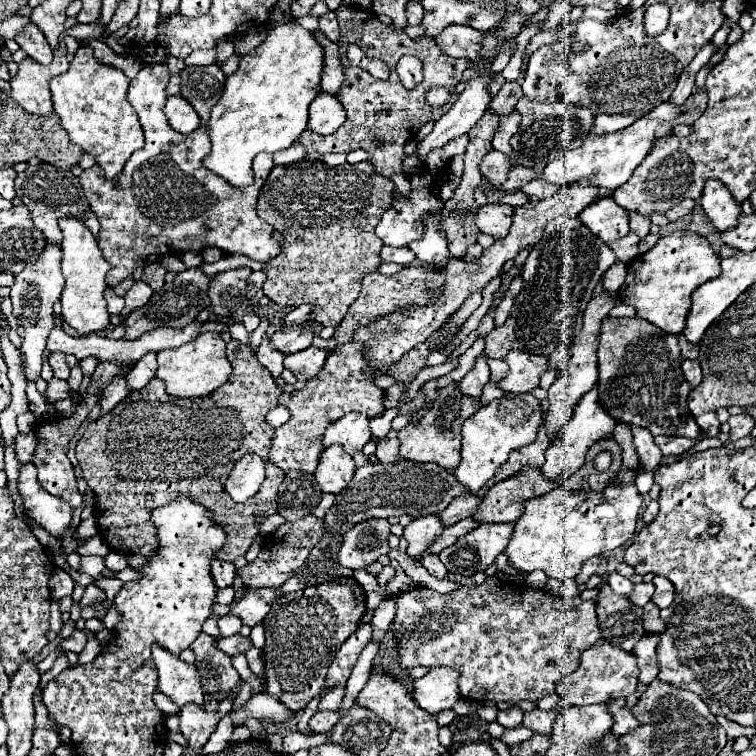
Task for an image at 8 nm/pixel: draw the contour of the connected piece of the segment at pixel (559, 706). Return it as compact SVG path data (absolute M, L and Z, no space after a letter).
M558 701L554 709L550 711L542 711L542 709L532 709L532 711L526 711L524 713L524 727L532 729L534 733L540 733L540 735L550 735L552 733L552 727L554 727L554 719L568 707L570 703L566 701Z

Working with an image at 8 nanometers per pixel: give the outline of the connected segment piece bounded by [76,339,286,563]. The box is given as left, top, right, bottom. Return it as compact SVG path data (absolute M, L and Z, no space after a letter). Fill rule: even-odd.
M232 339L226 355L232 365L232 375L212 395L176 399L154 377L144 389L128 393L108 415L90 423L78 441L76 457L88 487L94 491L100 537L112 551L124 555L154 555L158 551L158 537L150 515L154 507L172 503L178 495L186 495L206 507L210 519L224 527L226 543L214 557L230 563L244 555L258 535L256 517L276 513L278 485L286 475L268 463L274 429L264 417L278 405L282 389L274 383L270 371L258 363L248 345ZM246 453L262 457L266 479L254 497L244 503L234 503L226 495L224 483L236 461Z

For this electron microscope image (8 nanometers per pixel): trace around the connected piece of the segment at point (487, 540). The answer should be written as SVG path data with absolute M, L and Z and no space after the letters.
M482 523L466 533L466 537L460 537L454 545L446 547L440 553L440 559L450 573L472 577L492 565L506 549L512 527L512 523Z

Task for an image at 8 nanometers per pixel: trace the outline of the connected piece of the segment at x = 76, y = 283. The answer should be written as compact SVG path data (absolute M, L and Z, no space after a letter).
M66 217L60 219L60 229L62 229L62 273L66 277L66 287L62 293L62 319L73 327L79 336L86 336L96 331L102 331L110 323L110 315L106 311L106 301L104 301L104 291L106 291L106 273L110 271L110 263L102 257L102 251L90 233L90 229L74 219Z

